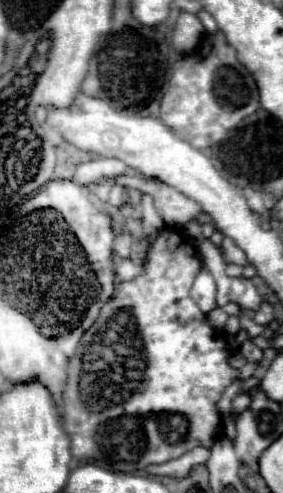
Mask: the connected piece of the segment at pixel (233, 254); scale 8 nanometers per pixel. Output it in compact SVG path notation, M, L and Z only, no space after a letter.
M224 237L222 241L222 257L224 257L224 263L236 263L236 265L248 265L246 261L246 255L236 249L234 241L230 241L228 237Z

